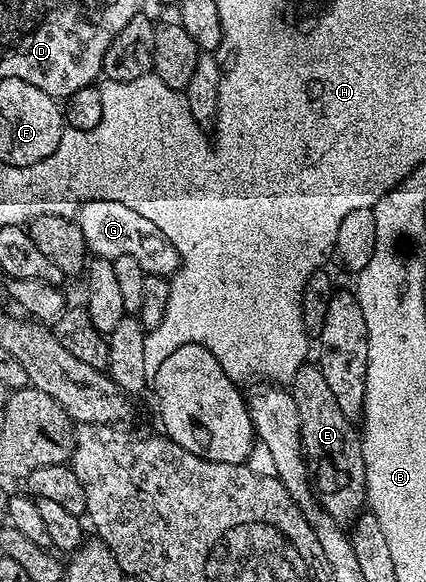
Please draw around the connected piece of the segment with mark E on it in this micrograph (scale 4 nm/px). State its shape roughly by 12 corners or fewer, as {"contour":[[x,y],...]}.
{"contour":[[318,364],[289,392],[319,503],[354,522],[367,499],[360,430]]}

